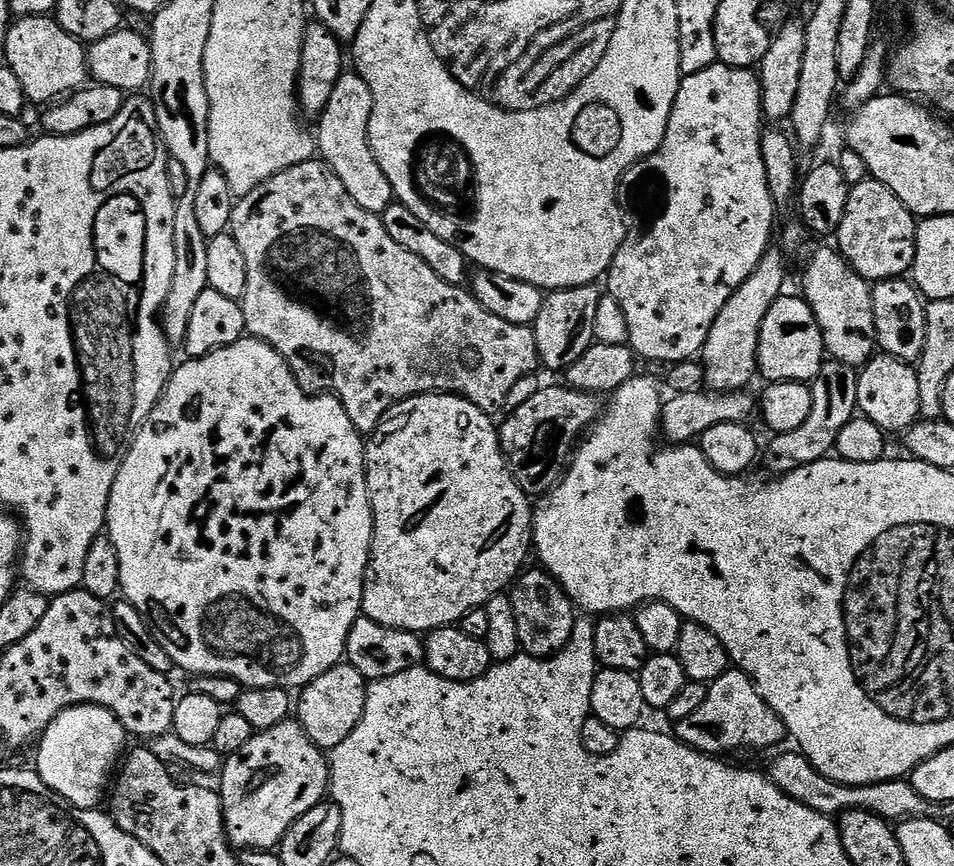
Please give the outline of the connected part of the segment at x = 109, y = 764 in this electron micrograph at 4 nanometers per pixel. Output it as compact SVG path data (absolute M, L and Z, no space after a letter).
M79 704L73 708L62 710L62 714L58 714L58 718L54 718L54 722L50 722L50 726L38 741L40 749L36 752L34 770L40 775L42 782L46 782L46 786L50 790L54 790L62 798L66 798L66 802L70 802L74 807L99 809L101 807L100 799L103 796L105 799L106 789L125 755L124 743L129 743L129 740L130 737L124 731L122 722L110 710L97 704Z

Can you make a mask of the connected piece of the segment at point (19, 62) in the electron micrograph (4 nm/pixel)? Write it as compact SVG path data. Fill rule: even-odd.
M51 15L21 16L13 19L8 25L6 42L2 45L2 52L6 59L6 66L18 74L18 82L22 82L22 90L29 101L36 104L51 105L69 94L80 91L89 79L88 54L85 45L76 40L66 30L62 30L60 23Z

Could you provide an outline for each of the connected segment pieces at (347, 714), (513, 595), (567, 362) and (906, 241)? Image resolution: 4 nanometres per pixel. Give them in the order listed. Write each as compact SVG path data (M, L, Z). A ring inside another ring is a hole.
M341 662L326 670L326 674L314 678L314 682L302 689L295 701L294 712L308 737L319 748L331 750L346 742L366 710L368 686L369 681L362 674L358 674L352 664Z
M542 568L529 570L520 574L509 596L514 606L521 651L527 656L547 660L568 645L577 621L576 607L564 588L548 572Z
M583 284L577 288L552 290L544 297L542 310L538 310L538 318L534 325L536 345L540 355L540 363L552 372L563 373L596 339L594 334L594 317L598 311L598 302L602 295L596 284Z
M871 178L851 185L842 226L834 234L845 262L869 282L898 280L912 270L916 253L917 217L882 182Z

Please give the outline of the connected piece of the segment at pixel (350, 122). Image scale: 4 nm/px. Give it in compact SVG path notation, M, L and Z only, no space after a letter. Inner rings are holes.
M345 71L334 86L330 102L318 117L318 152L321 157L324 155L323 163L331 168L332 173L342 178L342 186L346 186L350 198L354 198L362 210L382 214L392 205L394 197L390 182L386 174L382 174L382 166L378 166L370 146L368 135L373 110L374 98L370 94L370 86L366 86L364 79L355 71Z

